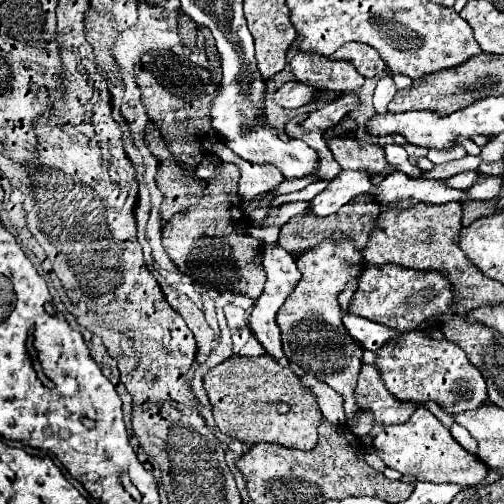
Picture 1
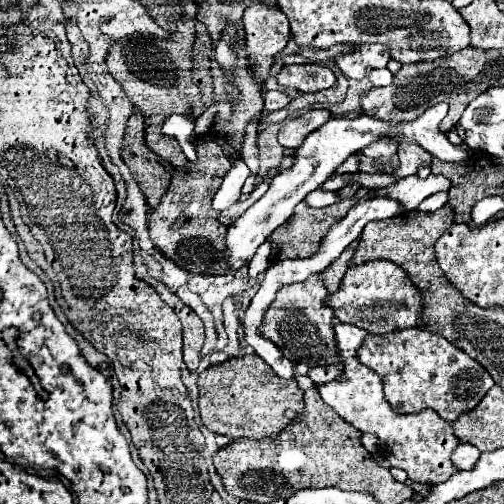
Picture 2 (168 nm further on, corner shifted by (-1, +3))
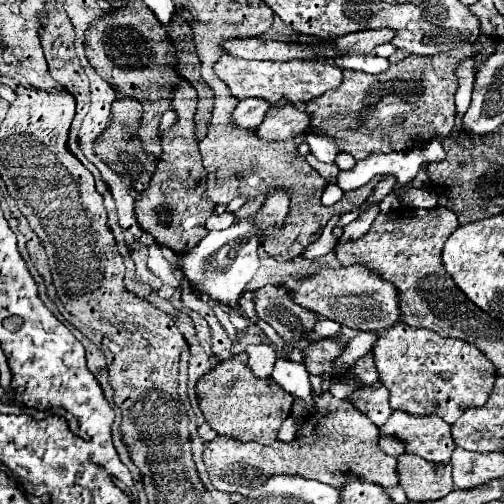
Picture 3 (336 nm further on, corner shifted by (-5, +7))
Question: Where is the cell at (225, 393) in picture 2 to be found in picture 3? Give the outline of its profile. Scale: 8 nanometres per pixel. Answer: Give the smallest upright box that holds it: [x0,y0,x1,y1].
[196,353,294,445]

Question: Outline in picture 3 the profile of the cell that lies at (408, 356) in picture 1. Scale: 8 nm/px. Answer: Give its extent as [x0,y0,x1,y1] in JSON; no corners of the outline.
[372,321,496,425]

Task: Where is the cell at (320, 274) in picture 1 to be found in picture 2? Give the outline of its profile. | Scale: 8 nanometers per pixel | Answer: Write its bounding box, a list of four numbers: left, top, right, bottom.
[260,275,342,367]

